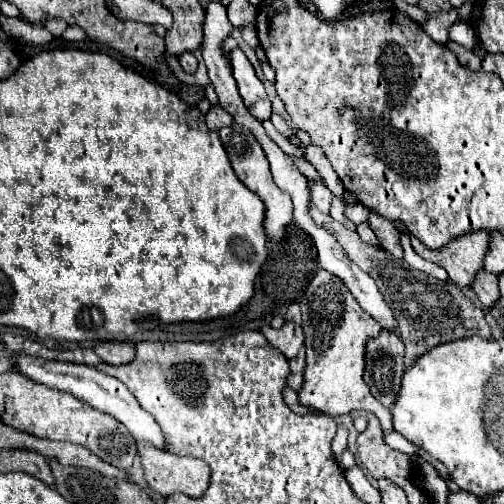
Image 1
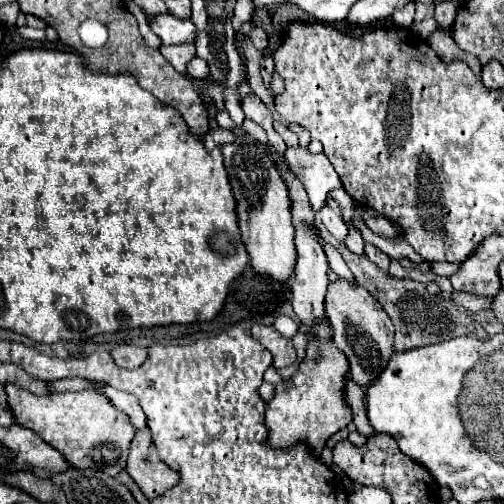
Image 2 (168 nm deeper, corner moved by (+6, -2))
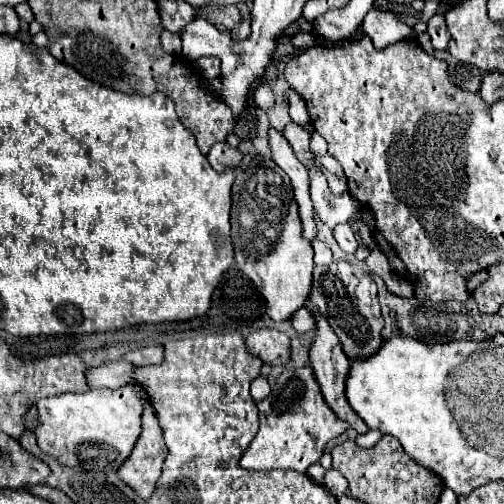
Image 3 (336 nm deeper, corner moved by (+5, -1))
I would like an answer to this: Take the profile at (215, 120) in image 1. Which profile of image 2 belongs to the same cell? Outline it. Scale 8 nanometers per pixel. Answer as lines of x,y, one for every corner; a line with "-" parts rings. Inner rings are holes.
222,126
210,128
208,134
204,134
204,146
208,150
212,150
214,146
222,146
226,142
232,142
232,140
234,140
234,132
228,128
222,128

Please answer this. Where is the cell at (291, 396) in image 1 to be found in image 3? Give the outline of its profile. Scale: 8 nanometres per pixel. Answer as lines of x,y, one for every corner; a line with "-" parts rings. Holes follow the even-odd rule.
257,377
257,379
251,381
251,397
253,397
255,401
265,399
265,397
269,395
269,391
271,391
271,387
269,387
269,383
267,383
265,377

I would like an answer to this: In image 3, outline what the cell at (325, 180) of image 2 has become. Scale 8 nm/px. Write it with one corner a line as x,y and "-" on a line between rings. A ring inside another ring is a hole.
309,171
309,179
311,179
311,199
315,213
329,229
347,223
349,217
359,213
361,203
355,201
353,195
331,195
327,179
319,171

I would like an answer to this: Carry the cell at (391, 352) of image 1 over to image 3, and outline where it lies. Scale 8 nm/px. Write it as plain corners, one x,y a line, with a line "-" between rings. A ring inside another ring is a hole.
333,261
331,265
315,267
313,293
311,293
309,301
329,321
329,325
337,333
347,357
363,359
381,347
383,317
379,311
377,287
375,287
375,281
371,279
371,275
365,273
359,265
351,265
347,261

